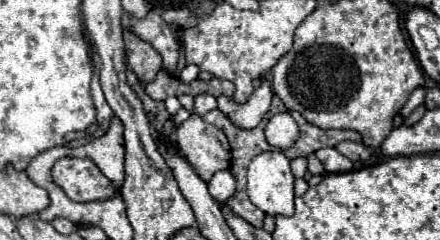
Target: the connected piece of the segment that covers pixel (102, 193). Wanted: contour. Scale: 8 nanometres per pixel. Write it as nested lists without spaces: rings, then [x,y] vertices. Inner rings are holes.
[[[61,157],[51,169],[53,181],[65,191],[65,195],[73,201],[103,201],[113,199],[119,189],[95,167],[91,159],[75,159]]]

